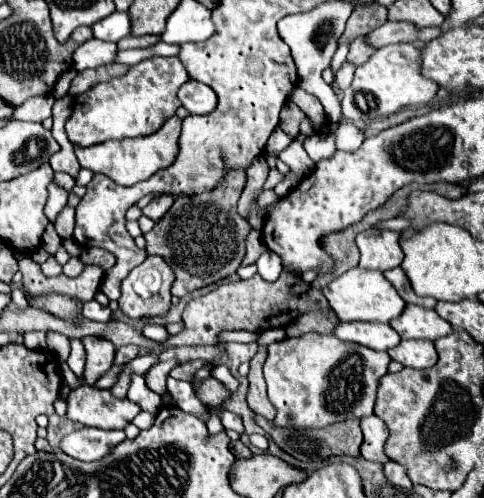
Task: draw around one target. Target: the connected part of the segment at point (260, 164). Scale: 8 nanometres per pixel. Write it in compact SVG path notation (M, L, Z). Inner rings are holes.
M259 156L259 158L247 168L247 186L245 186L245 190L243 190L241 198L239 198L239 212L241 212L243 216L247 216L247 210L249 210L249 206L251 206L251 200L253 200L255 194L259 194L261 186L263 186L265 180L267 180L267 174L269 174L269 166L267 166L267 162L265 162L263 156Z

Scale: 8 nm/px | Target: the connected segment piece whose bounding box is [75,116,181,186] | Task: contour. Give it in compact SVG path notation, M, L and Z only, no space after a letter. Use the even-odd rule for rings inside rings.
M171 116L151 136L109 140L109 142L101 142L101 144L95 144L95 146L89 146L89 148L77 148L75 146L75 154L77 154L77 158L79 158L83 168L89 168L93 172L105 174L115 184L131 186L135 182L147 180L157 170L163 170L163 168L167 168L167 166L171 166L175 162L177 152L179 152L179 144L177 144L179 142L179 134L181 134L181 118L179 116Z

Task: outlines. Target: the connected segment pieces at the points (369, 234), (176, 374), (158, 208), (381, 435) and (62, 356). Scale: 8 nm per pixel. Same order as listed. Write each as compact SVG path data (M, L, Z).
M369 228L357 234L355 238L359 252L361 252L361 268L371 270L391 270L395 266L401 266L403 252L399 246L399 232L385 230L385 228Z
M191 360L191 362L179 364L177 368L173 368L173 370L169 372L169 376L171 376L171 378L193 378L193 376L195 376L195 372L197 372L199 368L203 368L203 366L213 368L207 360Z
M163 194L163 196L155 196L145 208L143 208L143 214L149 216L153 222L157 222L173 204L173 196L171 194Z
M373 414L367 418L361 418L361 430L365 436L363 446L361 446L361 456L377 464L387 464L391 458L387 458L385 454L385 442L389 436L385 422Z
M49 332L47 334L47 346L49 346L49 352L57 356L57 360L65 362L70 354L70 342L69 338L63 336L63 334L57 334L57 332Z

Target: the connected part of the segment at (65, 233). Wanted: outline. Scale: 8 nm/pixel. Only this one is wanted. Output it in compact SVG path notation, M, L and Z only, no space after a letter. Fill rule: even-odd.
M67 206L67 208L59 214L59 218L57 218L57 222L55 222L55 230L57 230L57 234L59 234L61 238L71 238L73 226L75 226L75 210L73 210L71 206Z

